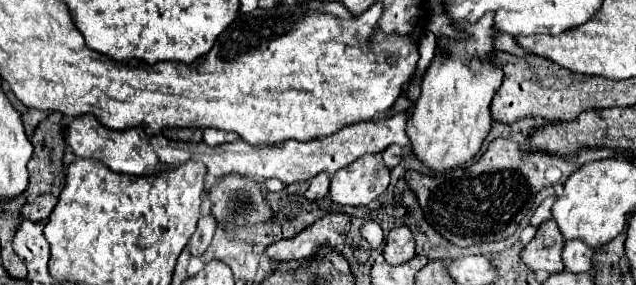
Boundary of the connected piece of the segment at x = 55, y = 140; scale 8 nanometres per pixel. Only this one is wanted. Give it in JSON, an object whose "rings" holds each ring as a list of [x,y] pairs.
{"rings":[[[49,113],[35,129],[31,143],[35,147],[33,157],[29,161],[29,187],[25,191],[27,195],[27,205],[21,211],[21,217],[31,219],[31,221],[41,221],[47,219],[57,205],[59,193],[65,187],[65,173],[63,173],[63,151],[65,151],[65,137],[63,137],[63,115],[61,113]]]}

